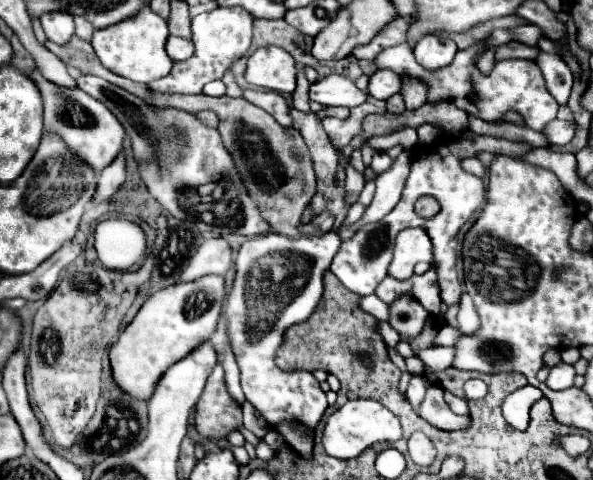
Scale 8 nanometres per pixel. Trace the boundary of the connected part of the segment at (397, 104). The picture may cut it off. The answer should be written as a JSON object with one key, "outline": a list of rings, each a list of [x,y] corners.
{"outline":[[[394,94],[392,98],[388,98],[388,102],[386,102],[386,112],[390,112],[390,114],[402,114],[402,112],[404,112],[402,94]]]}

